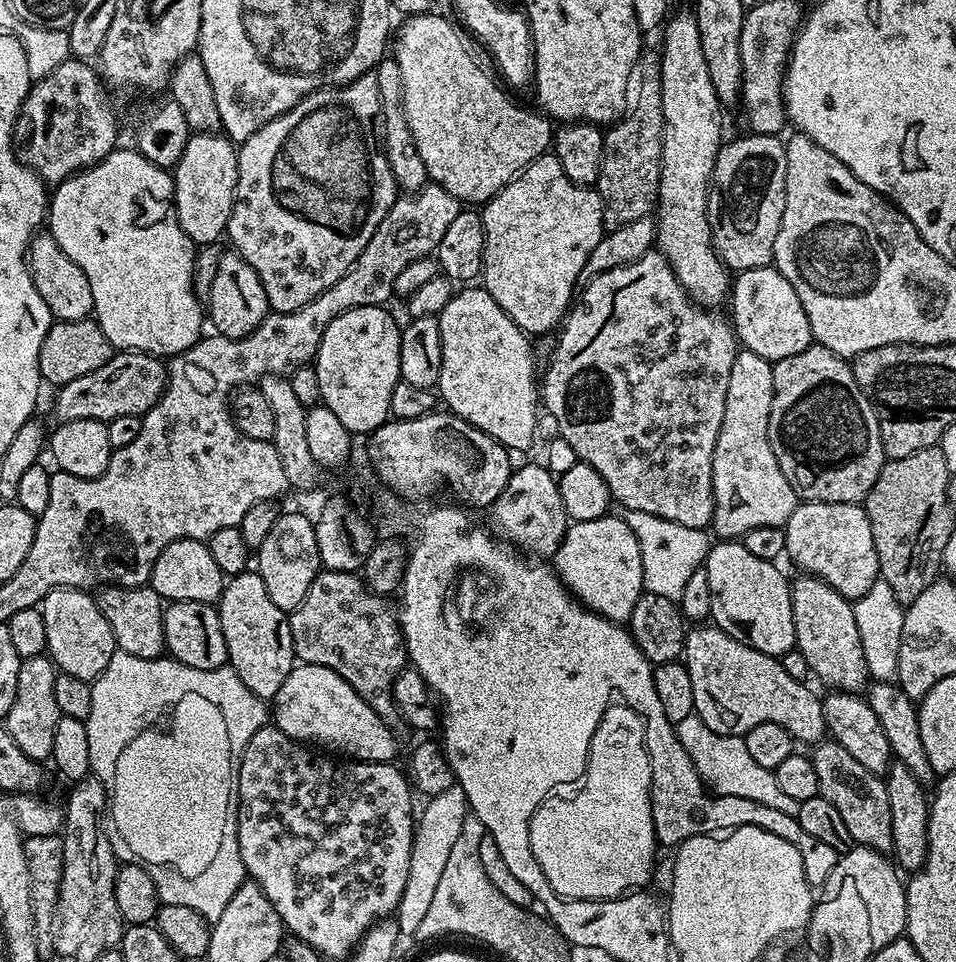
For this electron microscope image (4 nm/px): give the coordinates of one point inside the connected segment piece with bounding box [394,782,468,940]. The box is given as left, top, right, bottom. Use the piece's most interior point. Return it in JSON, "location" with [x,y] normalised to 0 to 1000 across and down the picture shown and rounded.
{"location":[458,859]}

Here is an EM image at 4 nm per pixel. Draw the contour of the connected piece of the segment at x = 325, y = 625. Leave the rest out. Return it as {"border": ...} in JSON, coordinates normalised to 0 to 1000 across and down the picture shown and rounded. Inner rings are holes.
{"border":[[[336,593],[324,605],[316,630],[301,642],[309,685],[315,690],[344,693],[401,746],[414,744],[410,710],[425,693],[418,646],[411,629],[409,632],[406,627],[403,621],[385,614],[373,596]]]}

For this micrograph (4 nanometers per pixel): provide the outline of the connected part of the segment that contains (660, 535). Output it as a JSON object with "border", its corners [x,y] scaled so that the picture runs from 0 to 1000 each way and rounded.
{"border":[[[646,523],[639,525],[638,532],[651,543],[655,543],[655,547],[659,547],[665,557],[674,589],[674,614],[710,626],[722,597],[733,590],[741,579],[742,554],[734,549],[713,547],[709,543],[688,538],[688,534],[672,534],[672,530],[659,530]]]}

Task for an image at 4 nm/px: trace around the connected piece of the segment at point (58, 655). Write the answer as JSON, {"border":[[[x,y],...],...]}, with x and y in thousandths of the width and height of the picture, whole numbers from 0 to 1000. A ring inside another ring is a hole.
{"border":[[[59,611],[48,617],[44,635],[48,647],[48,678],[60,695],[93,709],[105,703],[123,675],[115,647],[111,647],[100,629],[100,620],[87,611]]]}

